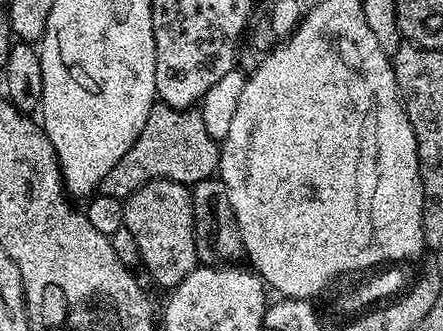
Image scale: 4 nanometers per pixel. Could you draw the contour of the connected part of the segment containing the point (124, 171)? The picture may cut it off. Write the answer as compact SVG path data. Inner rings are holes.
M155 103L154 109L148 114L148 122L144 122L144 130L140 130L140 138L104 174L98 183L98 192L125 201L140 186L153 180L171 180L177 184L193 186L202 180L209 180L218 172L220 144L210 137L210 128L202 121L198 110L173 108L167 104Z

